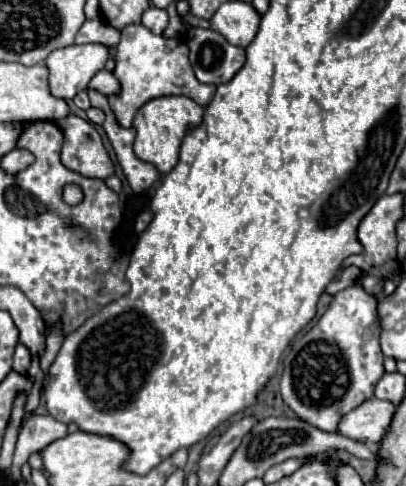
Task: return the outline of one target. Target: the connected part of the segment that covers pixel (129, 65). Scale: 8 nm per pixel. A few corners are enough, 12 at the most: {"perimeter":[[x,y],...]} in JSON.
{"perimeter":[[126,26],[116,48],[120,92],[108,102],[122,128],[152,98],[208,106],[184,38]]}

